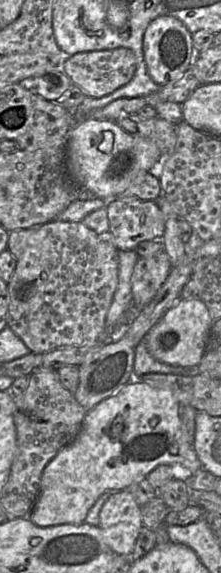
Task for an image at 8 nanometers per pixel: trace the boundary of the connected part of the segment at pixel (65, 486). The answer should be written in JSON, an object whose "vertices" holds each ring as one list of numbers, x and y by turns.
{"vertices":[[133,379,127,384,123,385,118,391,113,395,103,399,93,408,87,411,81,429,74,440,61,449,57,455,46,465,42,472,40,489,38,497,32,507,28,518,37,526,49,527,54,525,63,524,82,524,85,523,85,518,88,511,99,498,101,494,108,490,125,490,129,485,135,481,147,477,154,468,159,465,172,465,178,463,182,465,186,470,195,474,200,469,203,469,202,464,194,450,193,444,186,441,186,435,182,431,182,422,179,416,180,404,173,392,169,388,162,388,153,382,145,382,140,379]]}

